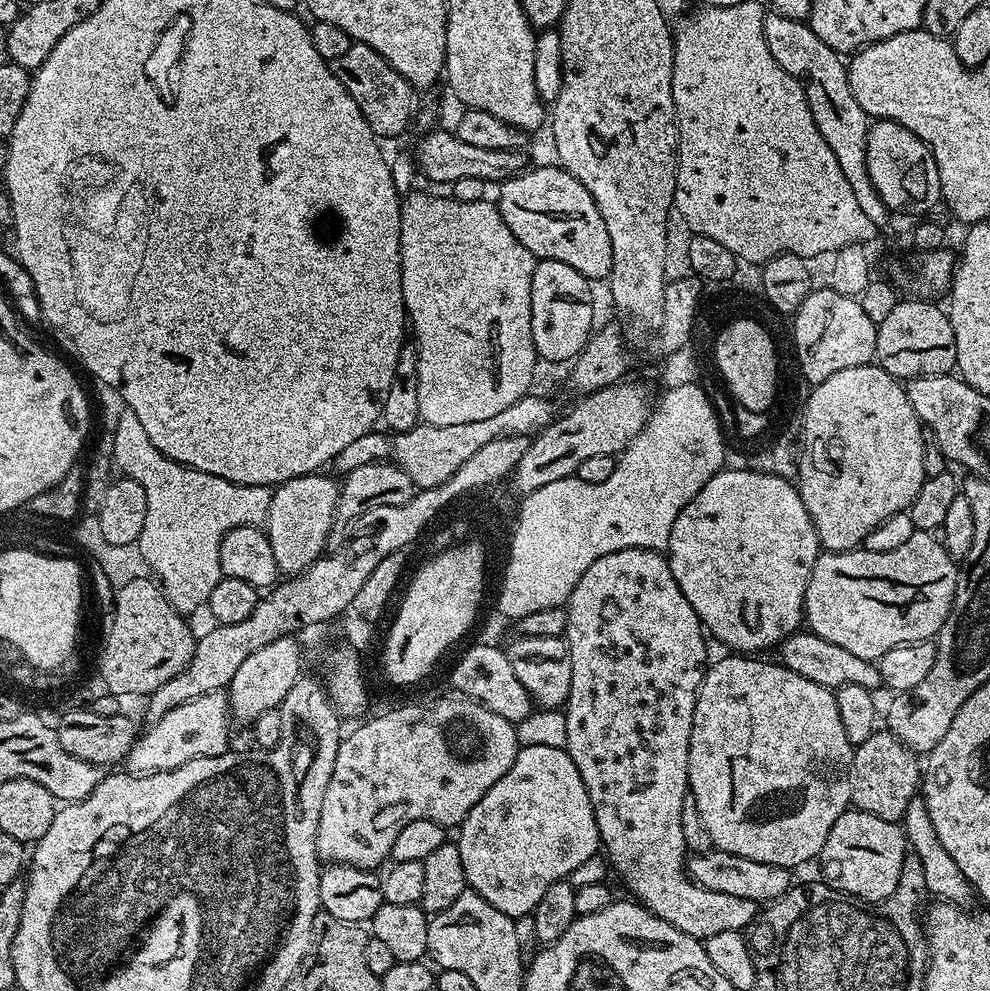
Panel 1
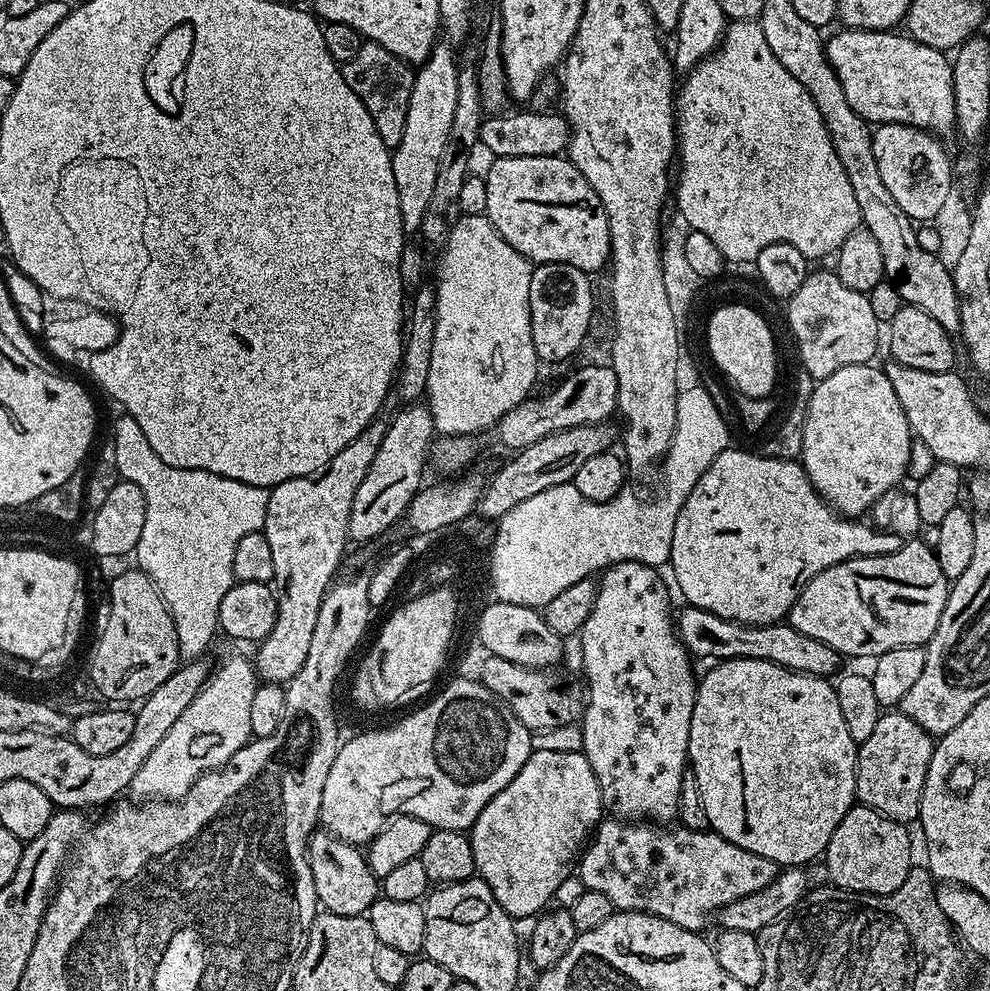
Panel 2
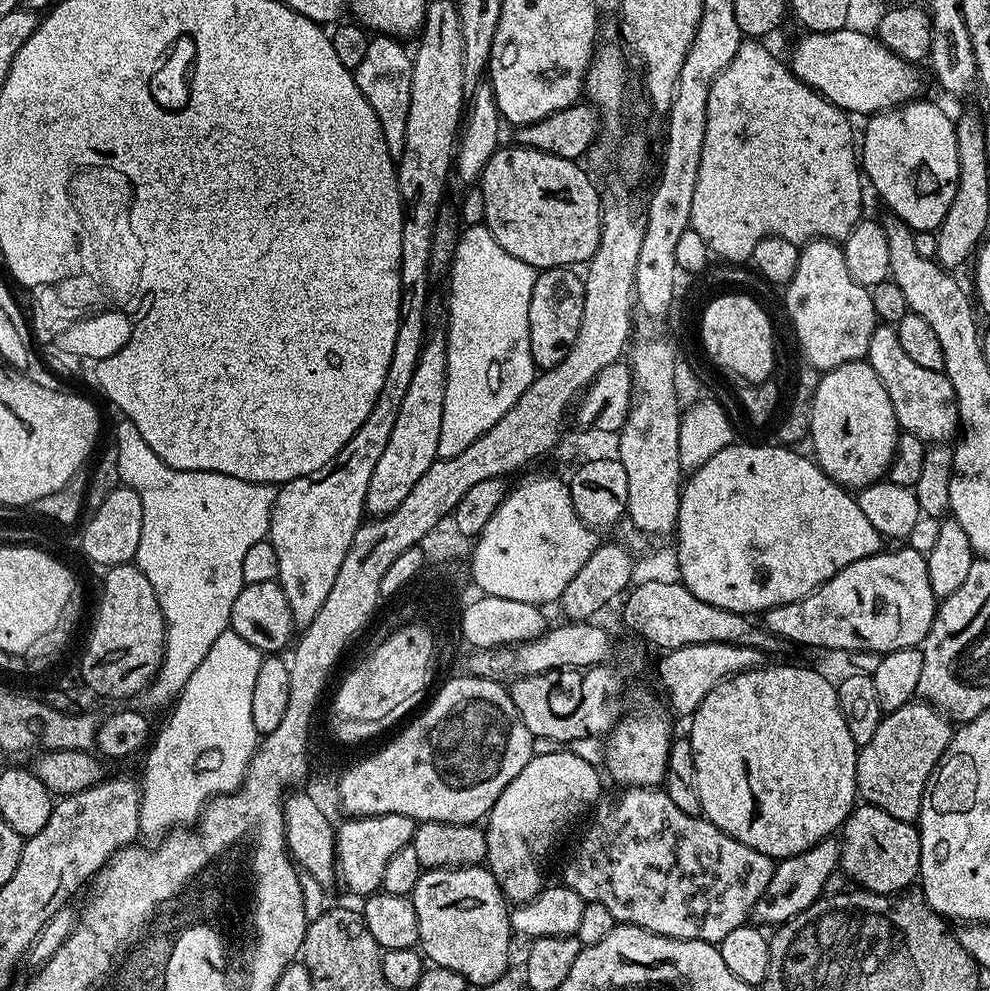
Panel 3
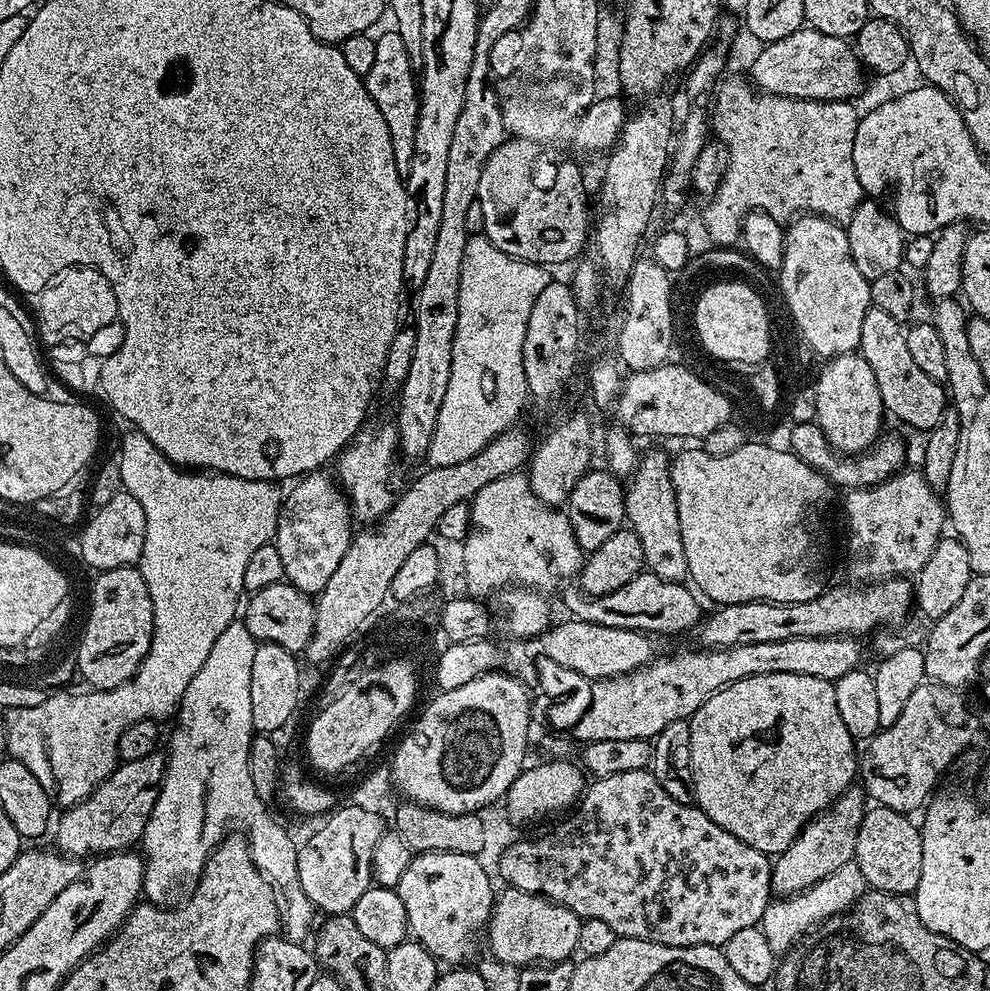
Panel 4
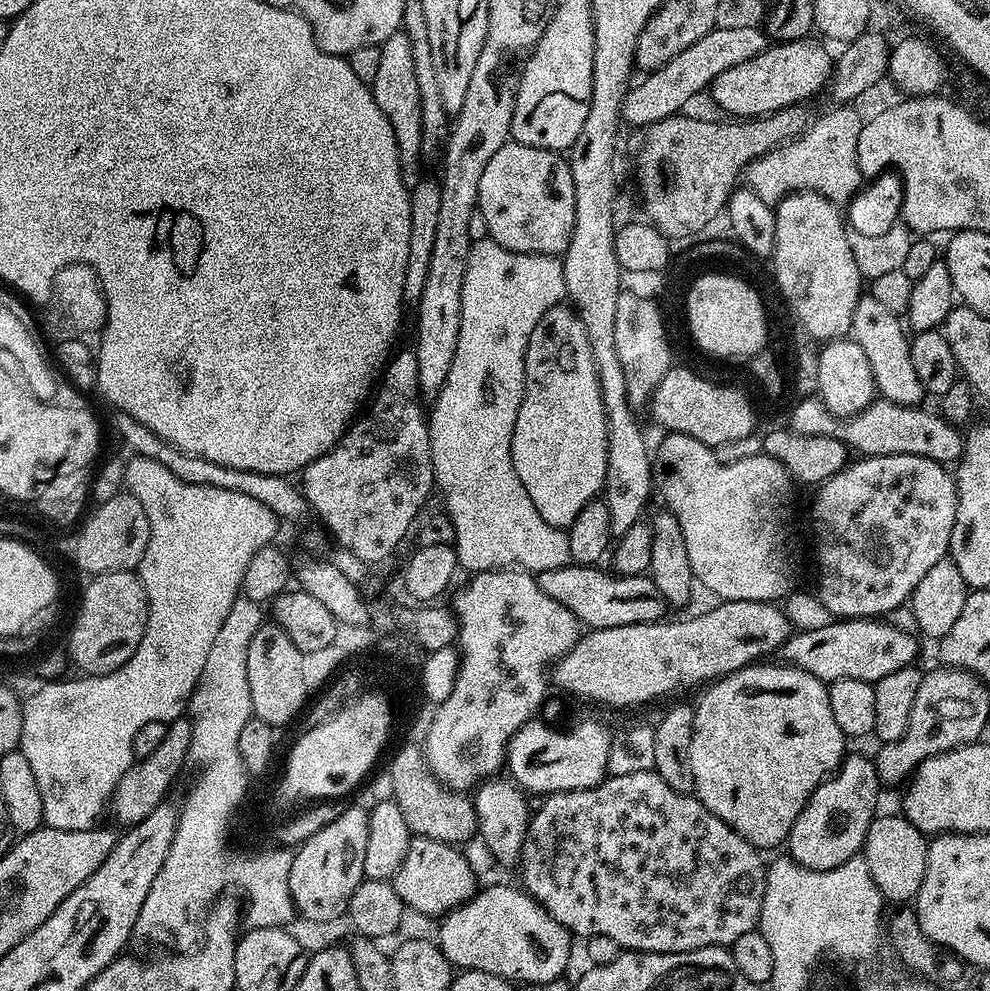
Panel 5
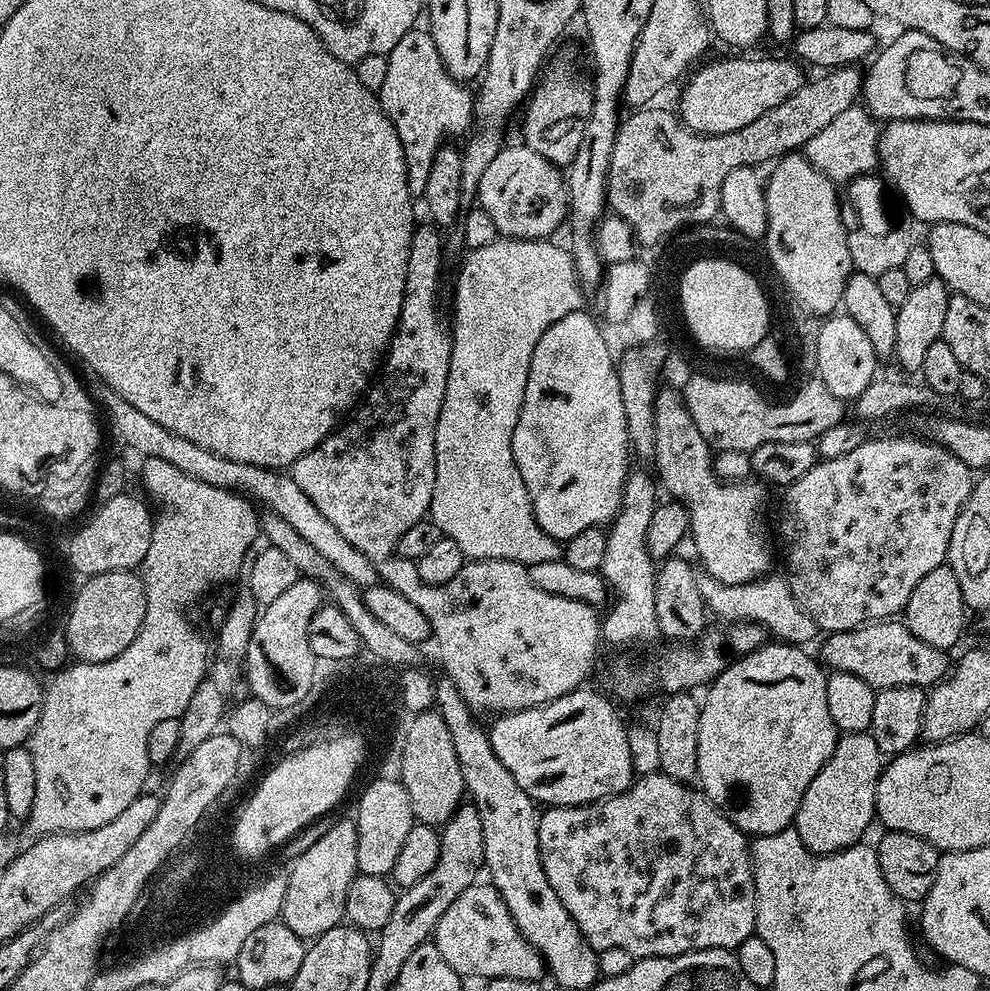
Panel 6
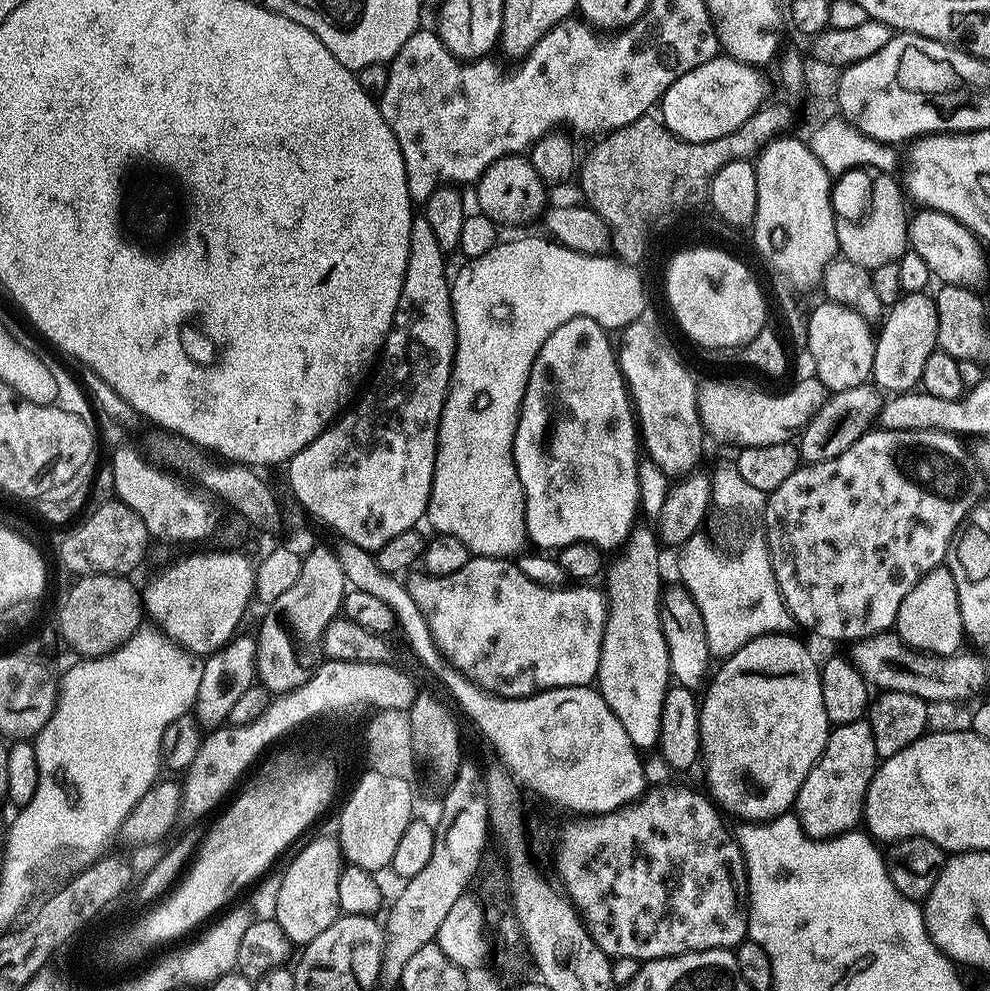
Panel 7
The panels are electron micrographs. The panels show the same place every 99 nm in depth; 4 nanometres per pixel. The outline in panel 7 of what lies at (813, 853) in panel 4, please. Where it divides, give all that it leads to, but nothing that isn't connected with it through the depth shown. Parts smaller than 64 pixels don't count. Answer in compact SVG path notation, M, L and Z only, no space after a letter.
M867 719L835 725L829 731L828 741L818 762L810 774L806 774L802 790L798 790L794 812L799 816L805 833L815 840L827 840L843 832L853 831L861 823L864 799L877 767L874 730Z

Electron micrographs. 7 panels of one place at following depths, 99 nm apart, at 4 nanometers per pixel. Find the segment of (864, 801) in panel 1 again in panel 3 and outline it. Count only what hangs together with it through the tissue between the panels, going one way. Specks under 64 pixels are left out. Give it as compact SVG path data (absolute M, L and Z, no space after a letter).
M913 702L887 713L870 742L859 745L856 754L856 790L867 803L894 814L894 818L920 819L922 794L932 771L938 766L954 728L947 716L927 702Z

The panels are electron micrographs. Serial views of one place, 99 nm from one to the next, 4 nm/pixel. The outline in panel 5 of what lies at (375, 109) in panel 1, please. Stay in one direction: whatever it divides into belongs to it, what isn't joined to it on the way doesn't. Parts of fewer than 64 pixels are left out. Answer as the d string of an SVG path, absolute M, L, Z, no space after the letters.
M403 30L390 34L386 42L379 45L382 58L378 75L374 77L371 90L374 102L386 114L390 126L394 126L394 138L400 155L400 177L409 190L416 187L422 179L420 167L420 143L422 142L422 114L420 113L420 95L418 82L414 78L414 54L410 54L410 38Z

